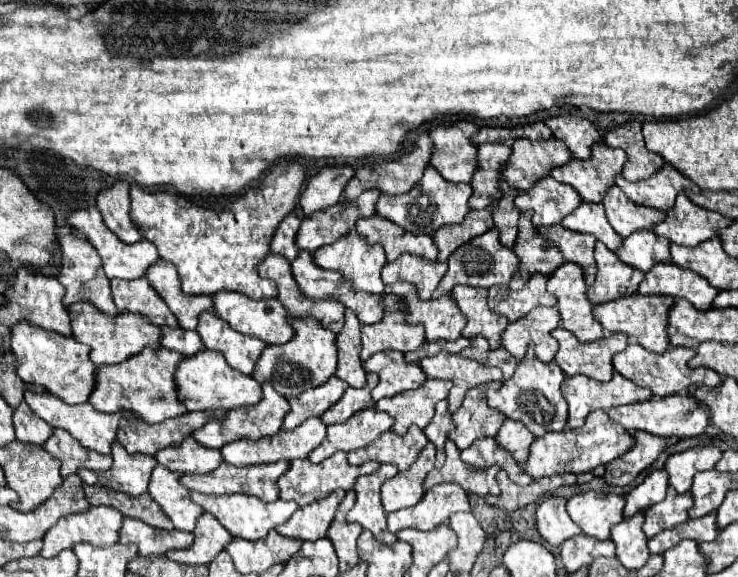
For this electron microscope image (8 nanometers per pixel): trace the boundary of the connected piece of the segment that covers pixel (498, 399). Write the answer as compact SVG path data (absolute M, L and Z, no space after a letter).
M530 345L526 357L516 367L516 373L504 381L498 391L488 389L488 405L500 409L510 419L522 421L536 437L542 437L548 431L562 431L568 419L568 405L560 393L564 377L564 371L556 363L542 363Z

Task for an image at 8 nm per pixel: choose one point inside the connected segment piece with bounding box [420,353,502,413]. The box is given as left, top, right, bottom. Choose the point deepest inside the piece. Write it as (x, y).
(465, 373)

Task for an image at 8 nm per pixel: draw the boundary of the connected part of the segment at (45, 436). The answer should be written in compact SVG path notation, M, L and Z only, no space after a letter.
M22 401L14 411L14 429L18 441L36 445L44 445L54 431L46 421L36 417L36 413L26 405L26 401Z

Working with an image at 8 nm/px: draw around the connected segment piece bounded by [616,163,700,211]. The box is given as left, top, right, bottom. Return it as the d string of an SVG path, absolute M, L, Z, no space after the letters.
M664 165L656 177L650 177L648 181L626 181L622 175L616 177L616 185L638 205L648 205L660 211L668 211L674 207L676 195L680 191L694 191L698 193L700 187L694 185L688 177L684 177L680 171L676 171L672 165Z

